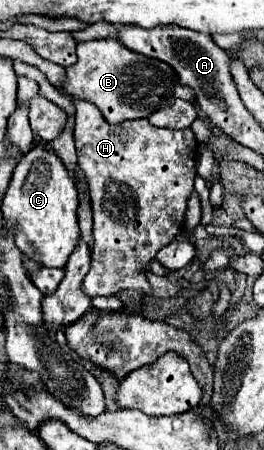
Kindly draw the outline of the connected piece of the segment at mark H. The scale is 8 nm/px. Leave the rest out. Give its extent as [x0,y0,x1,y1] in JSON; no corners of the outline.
[69,98,199,298]

